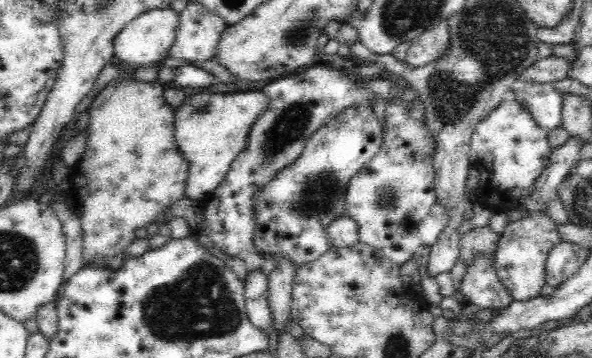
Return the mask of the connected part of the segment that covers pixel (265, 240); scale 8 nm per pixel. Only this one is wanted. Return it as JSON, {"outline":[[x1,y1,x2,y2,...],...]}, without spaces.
{"outline":[[349,108,329,119,307,141,301,156,254,194,257,230,253,243,261,254,291,260,295,267,317,261,330,250,326,231,345,212,349,178,356,175,379,152,382,123,372,108]]}

